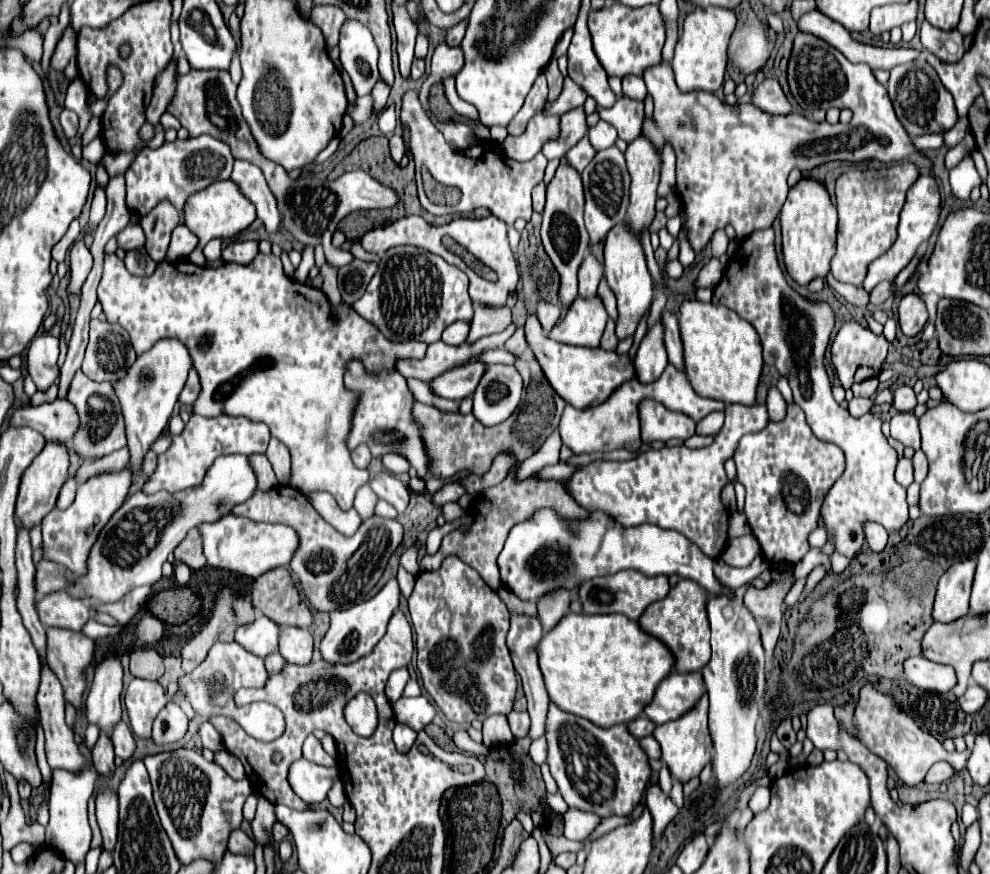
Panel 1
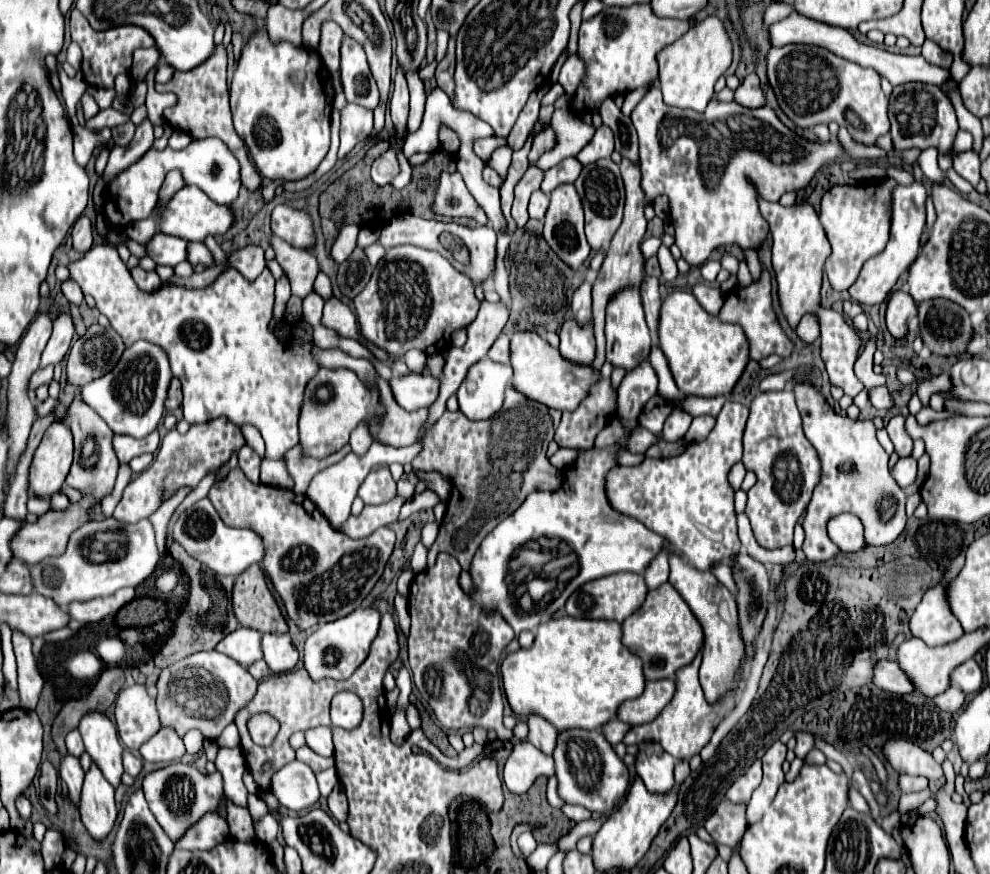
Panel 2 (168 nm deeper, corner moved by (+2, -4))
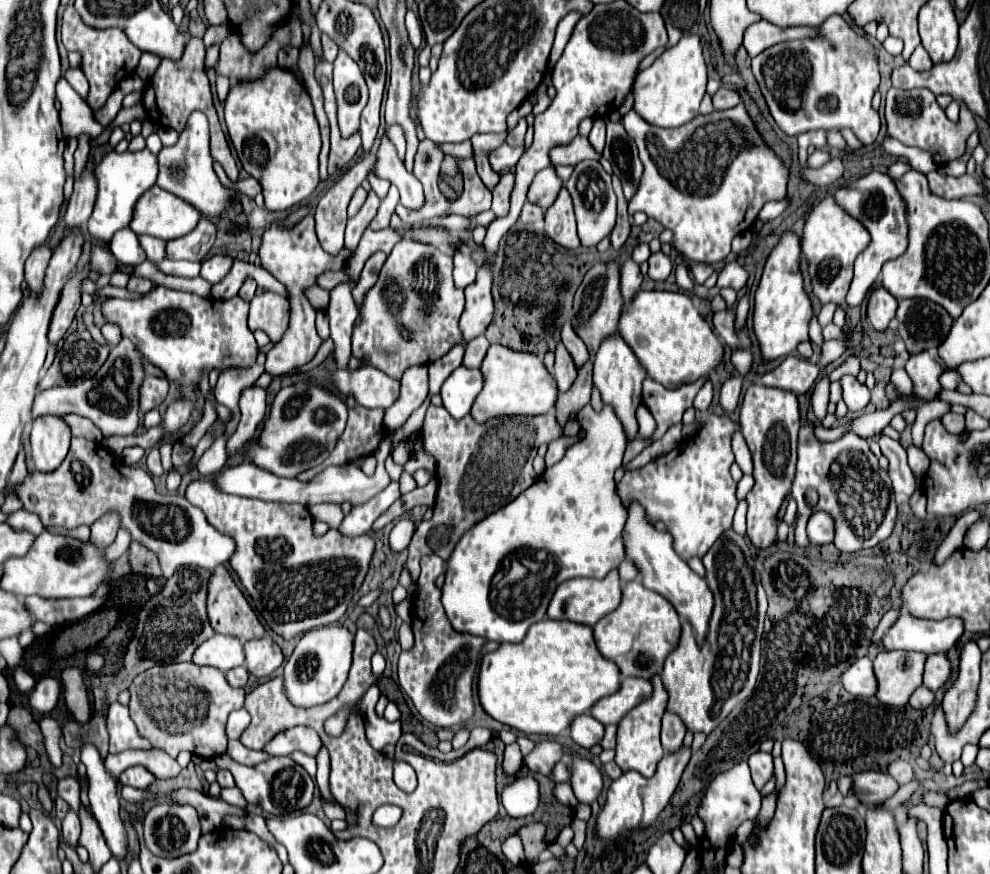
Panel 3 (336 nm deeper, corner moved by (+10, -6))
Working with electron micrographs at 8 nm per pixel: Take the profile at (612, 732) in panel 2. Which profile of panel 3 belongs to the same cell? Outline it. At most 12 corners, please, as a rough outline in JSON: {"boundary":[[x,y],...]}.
{"boundary":[[588,713],[570,723],[572,741],[584,749],[602,739],[604,725]]}

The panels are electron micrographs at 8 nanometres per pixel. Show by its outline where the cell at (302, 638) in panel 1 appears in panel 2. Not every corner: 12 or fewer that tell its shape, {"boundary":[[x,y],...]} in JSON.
{"boundary":[[266,633],[262,651],[274,673],[298,663],[298,649],[288,633]]}

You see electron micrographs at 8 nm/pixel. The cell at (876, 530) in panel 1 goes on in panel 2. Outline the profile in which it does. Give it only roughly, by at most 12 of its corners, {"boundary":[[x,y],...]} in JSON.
{"boundary":[[842,513],[828,523],[828,535],[844,551],[866,547],[864,525]]}

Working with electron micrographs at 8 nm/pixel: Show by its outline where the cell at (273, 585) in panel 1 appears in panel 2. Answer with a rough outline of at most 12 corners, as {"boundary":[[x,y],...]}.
{"boundary":[[260,565],[234,583],[242,627],[288,633]]}

